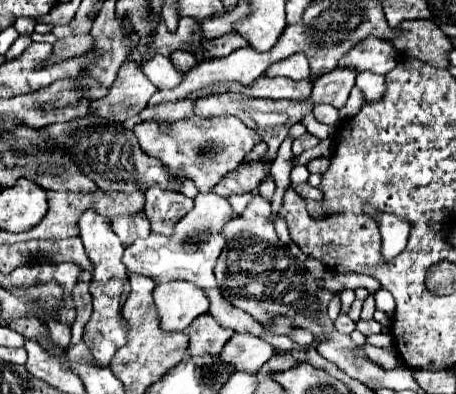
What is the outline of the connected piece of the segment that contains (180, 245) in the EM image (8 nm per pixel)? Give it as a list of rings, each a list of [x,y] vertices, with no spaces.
[[[207,192],[207,194],[197,194],[195,198],[195,208],[181,218],[181,222],[177,222],[177,226],[173,228],[171,236],[163,236],[163,234],[149,234],[147,238],[137,238],[137,242],[133,242],[133,246],[125,248],[123,254],[123,264],[127,266],[129,272],[133,274],[143,274],[143,276],[151,276],[155,282],[169,282],[169,280],[189,280],[197,286],[201,286],[205,290],[205,294],[211,300],[211,310],[209,314],[213,318],[217,318],[217,322],[225,328],[231,328],[235,332],[251,332],[255,336],[261,336],[265,332],[271,334],[289,334],[293,328],[293,322],[289,322],[289,318],[285,316],[277,316],[273,324],[259,324],[257,320],[253,320],[249,314],[245,314],[243,310],[237,310],[235,306],[231,306],[219,292],[217,284],[215,284],[215,276],[213,276],[213,268],[215,262],[221,254],[221,250],[225,248],[225,234],[223,234],[223,226],[237,218],[237,214],[233,214],[233,208],[229,206],[225,196],[219,196],[215,192]]]

